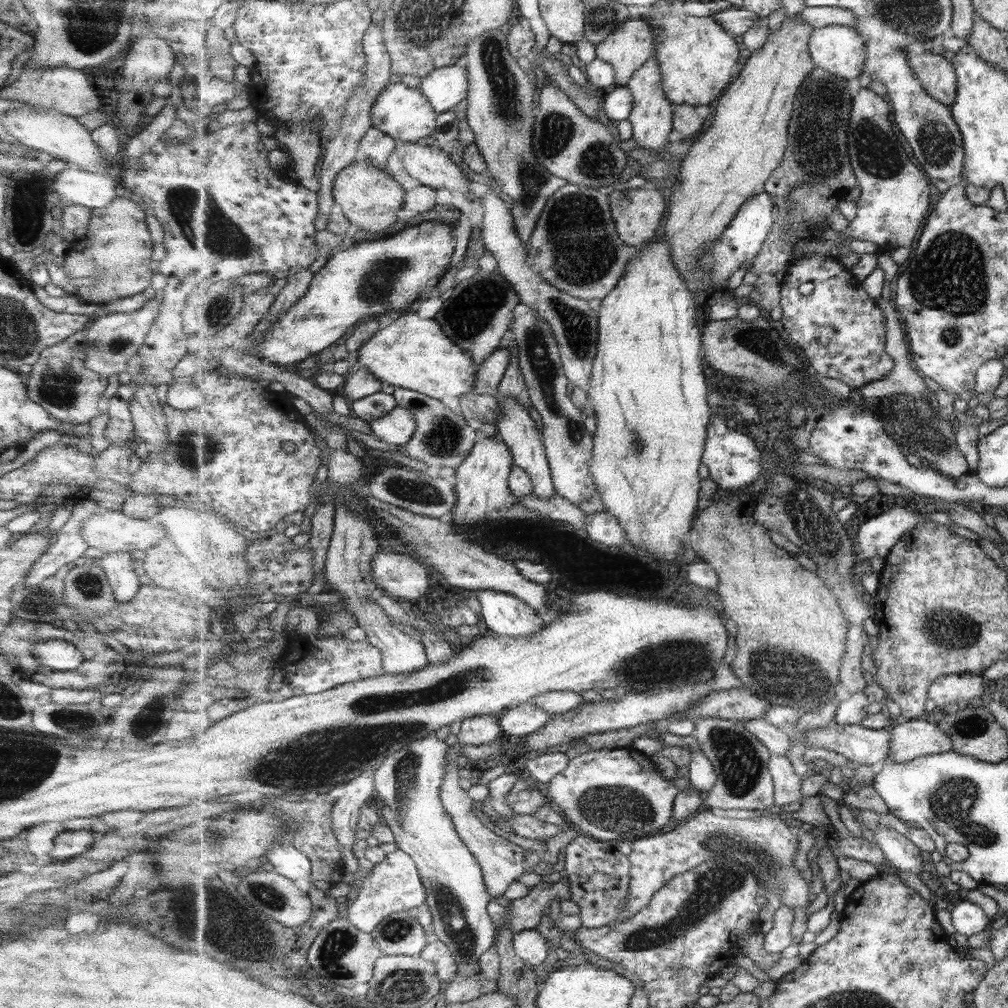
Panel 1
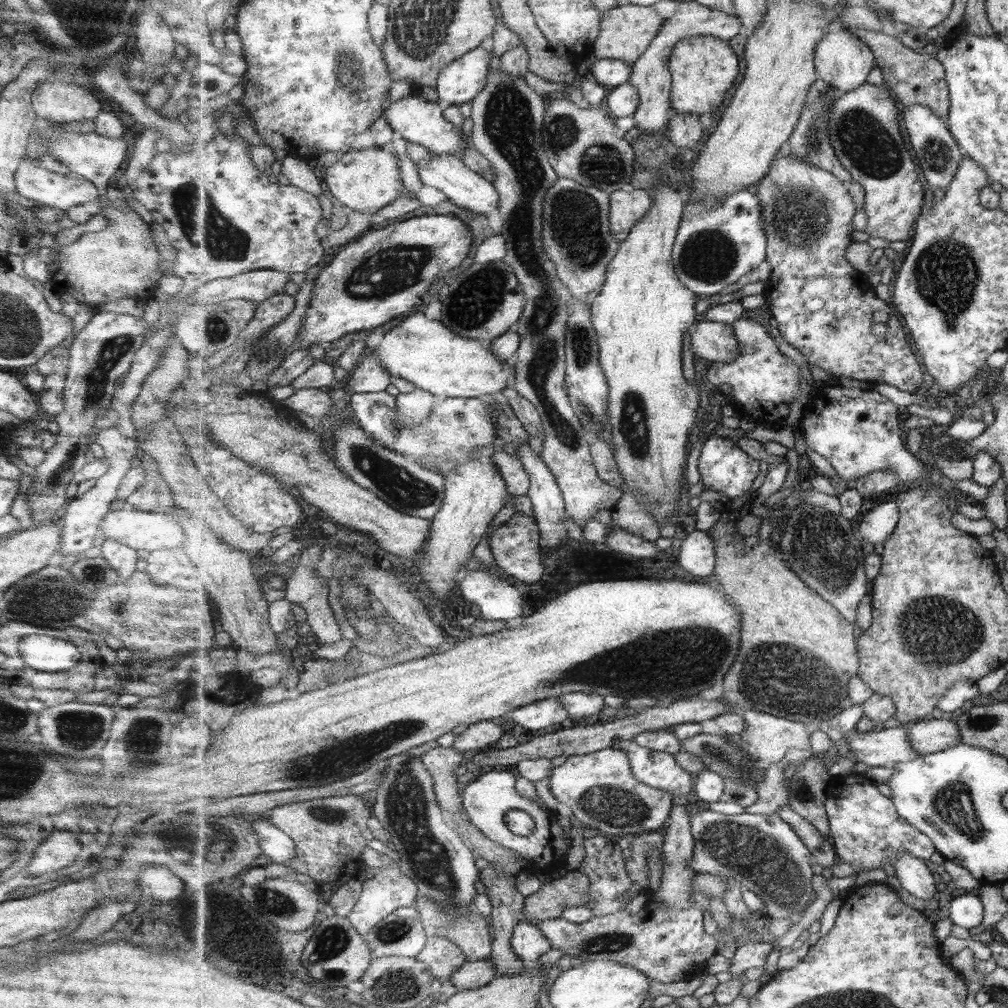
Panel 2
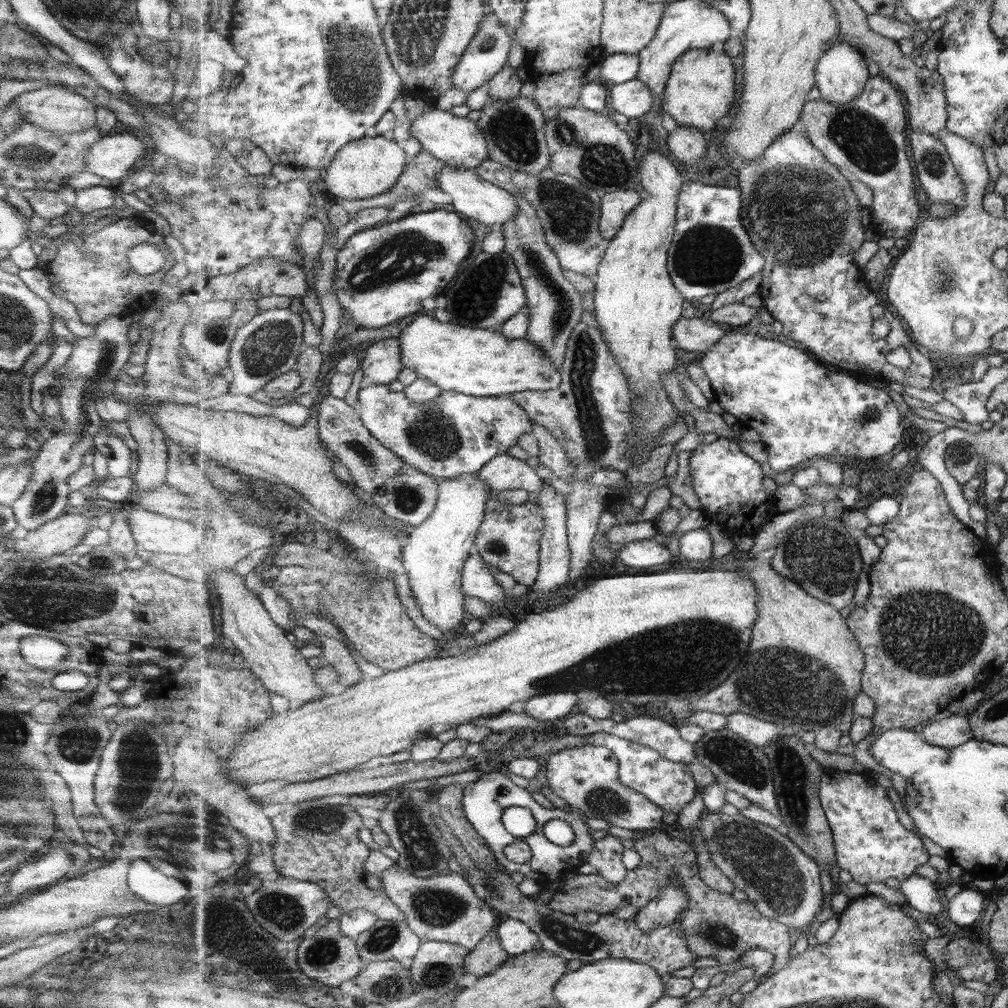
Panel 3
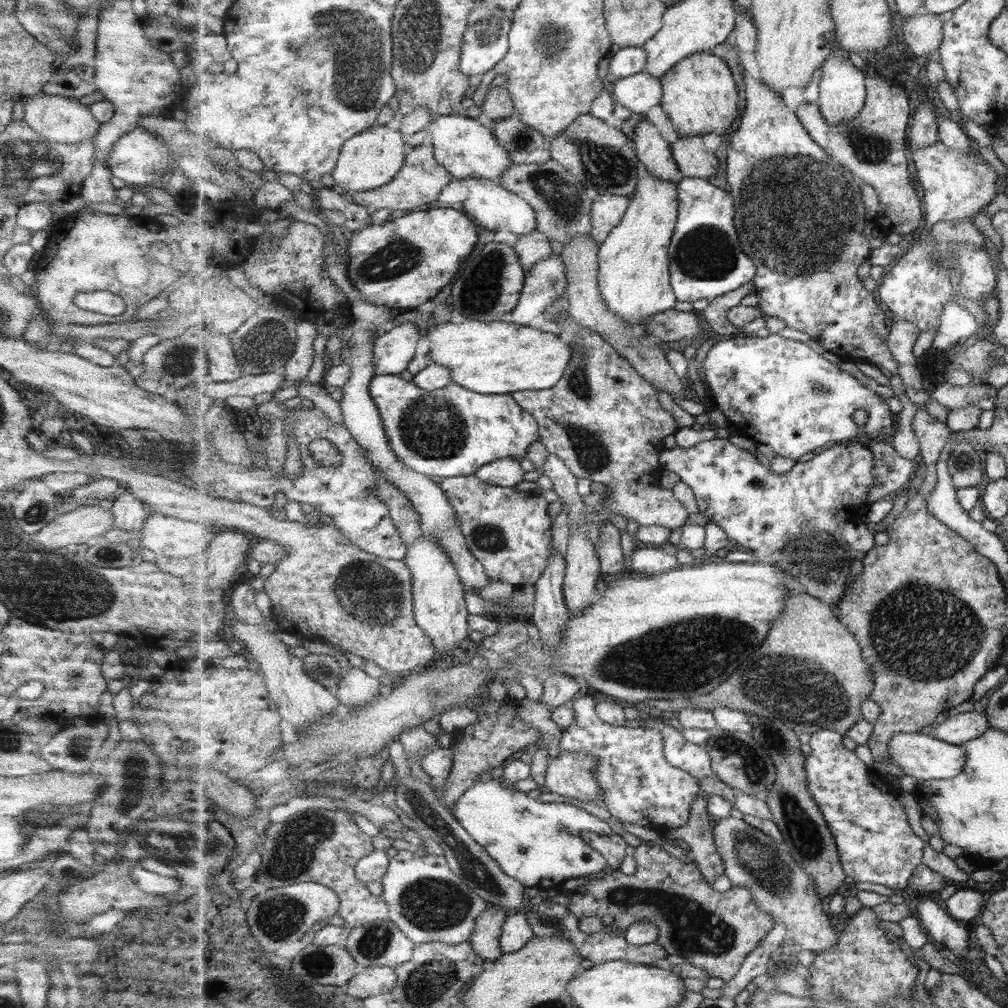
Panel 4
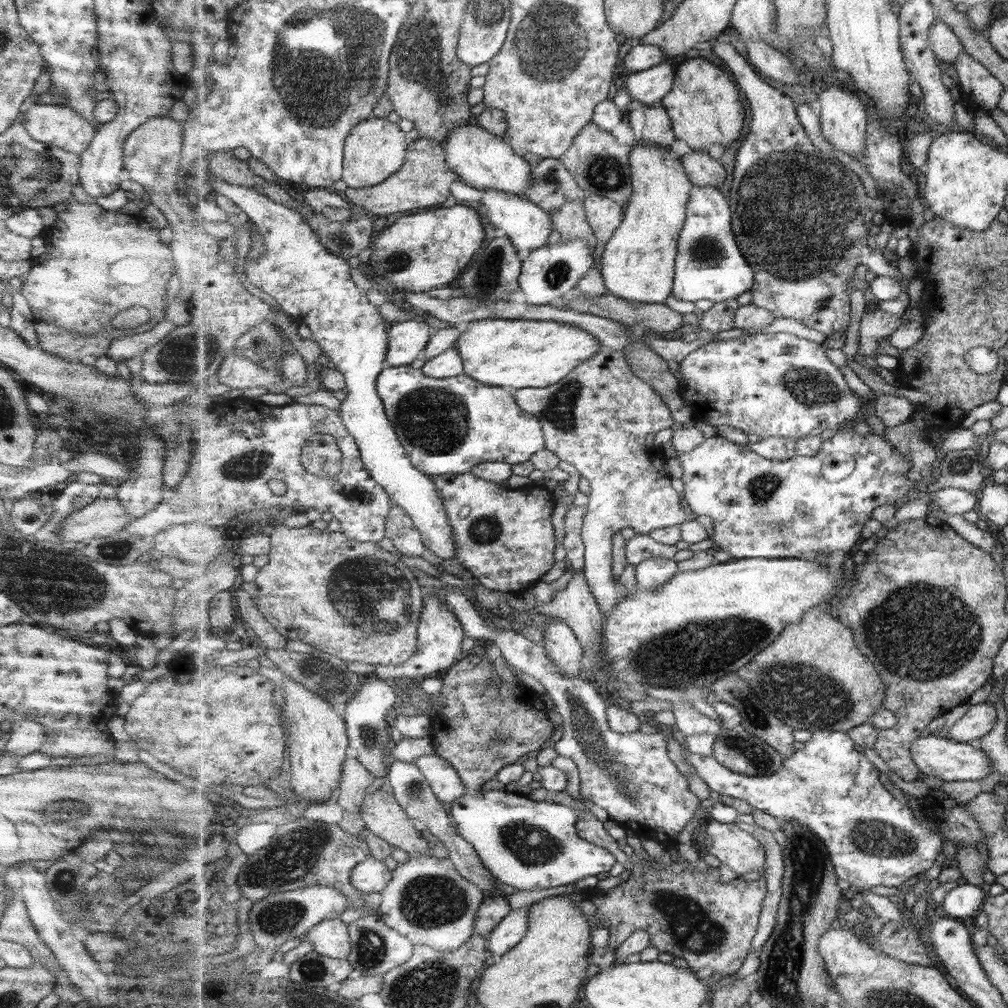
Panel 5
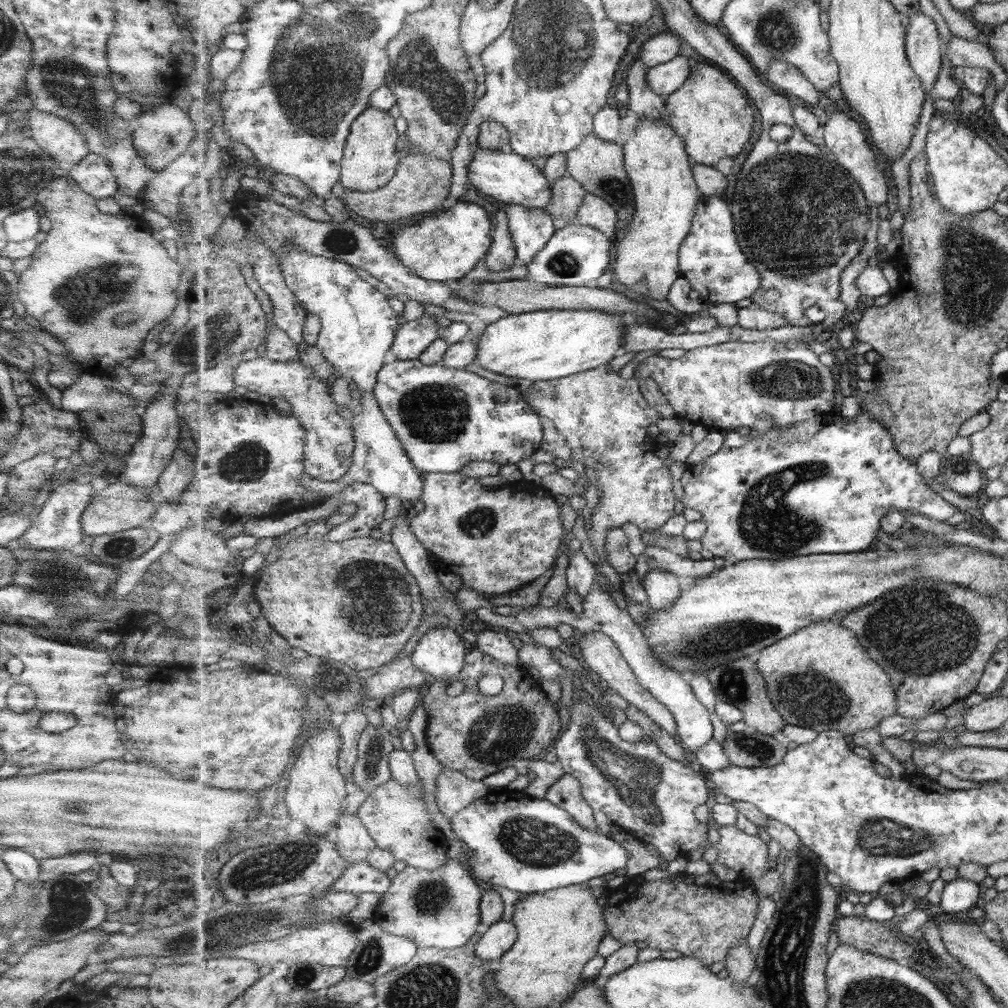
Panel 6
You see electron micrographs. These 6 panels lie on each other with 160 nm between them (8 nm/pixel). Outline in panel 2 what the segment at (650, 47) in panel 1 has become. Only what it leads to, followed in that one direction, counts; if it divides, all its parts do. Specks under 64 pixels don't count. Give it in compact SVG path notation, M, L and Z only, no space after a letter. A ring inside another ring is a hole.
M621 4L602 14L602 25L599 38L595 42L594 56L597 59L612 58L633 64L649 48L665 21L666 18L663 18L657 10L653 10L653 7Z

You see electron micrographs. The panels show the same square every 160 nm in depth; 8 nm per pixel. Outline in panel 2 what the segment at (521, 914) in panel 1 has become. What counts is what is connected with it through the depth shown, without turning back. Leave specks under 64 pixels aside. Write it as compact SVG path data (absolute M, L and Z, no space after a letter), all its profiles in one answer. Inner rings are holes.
M568 872L558 880L544 883L539 891L527 896L524 912L526 920L534 925L540 920L559 918L571 907L587 906L591 880L585 873Z

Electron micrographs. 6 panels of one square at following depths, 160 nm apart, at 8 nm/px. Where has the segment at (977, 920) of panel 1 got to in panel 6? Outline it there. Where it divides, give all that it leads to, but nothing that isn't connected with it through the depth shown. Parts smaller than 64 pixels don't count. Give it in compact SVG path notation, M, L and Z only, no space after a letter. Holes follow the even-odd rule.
M958 878L945 886L940 907L948 913L963 912L977 906L981 900L981 886Z

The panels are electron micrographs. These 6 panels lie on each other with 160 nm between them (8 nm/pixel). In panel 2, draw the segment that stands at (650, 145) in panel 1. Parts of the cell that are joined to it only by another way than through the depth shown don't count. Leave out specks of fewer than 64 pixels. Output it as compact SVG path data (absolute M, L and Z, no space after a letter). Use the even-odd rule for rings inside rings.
M696 1L683 2L677 13L664 22L660 33L653 39L641 58L632 64L633 72L629 83L640 92L640 108L634 116L635 125L649 132L667 128L665 122L672 108L672 70L669 59L672 58L672 51L677 43L703 34L729 41L739 34L741 25L743 25L741 19L735 14L729 15L727 12L708 8Z

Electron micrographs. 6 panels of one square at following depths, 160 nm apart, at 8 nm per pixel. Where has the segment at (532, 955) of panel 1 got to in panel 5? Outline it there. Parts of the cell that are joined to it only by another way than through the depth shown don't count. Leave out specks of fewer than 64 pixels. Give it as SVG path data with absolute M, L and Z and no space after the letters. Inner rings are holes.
M529 907L513 909L488 938L488 949L500 958L525 938L529 926Z

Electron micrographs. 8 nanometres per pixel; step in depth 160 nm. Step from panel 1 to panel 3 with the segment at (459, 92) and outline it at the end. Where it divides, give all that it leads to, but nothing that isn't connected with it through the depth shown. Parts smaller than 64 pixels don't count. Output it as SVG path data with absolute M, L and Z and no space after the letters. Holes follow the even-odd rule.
M486 16L481 22L478 33L472 40L472 43L464 52L460 63L454 72L454 86L462 91L474 91L481 88L498 73L507 64L509 52L511 52L511 30L503 25L500 20L493 22L489 16Z

